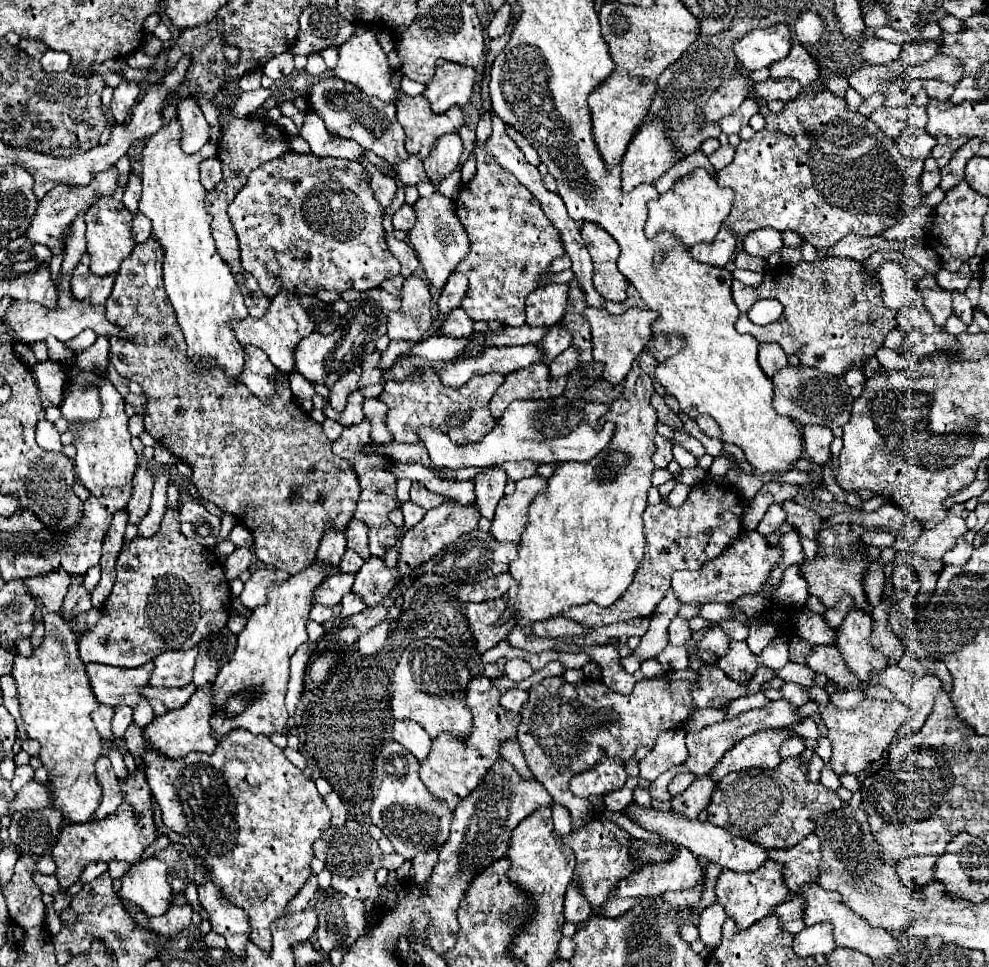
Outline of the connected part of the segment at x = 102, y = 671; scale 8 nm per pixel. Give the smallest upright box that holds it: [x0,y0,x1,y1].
[85,662,153,708]

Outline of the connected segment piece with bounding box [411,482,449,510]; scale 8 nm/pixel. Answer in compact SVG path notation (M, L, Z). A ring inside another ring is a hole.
M413 482L413 486L411 486L411 502L421 506L423 510L431 510L431 508L437 508L437 506L449 502L449 498L427 490L421 482Z

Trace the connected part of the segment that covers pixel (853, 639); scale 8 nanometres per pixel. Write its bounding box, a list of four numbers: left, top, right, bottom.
[837,608,887,682]

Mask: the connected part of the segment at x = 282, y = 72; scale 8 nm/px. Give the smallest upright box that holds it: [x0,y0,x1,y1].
[263,50,294,78]

